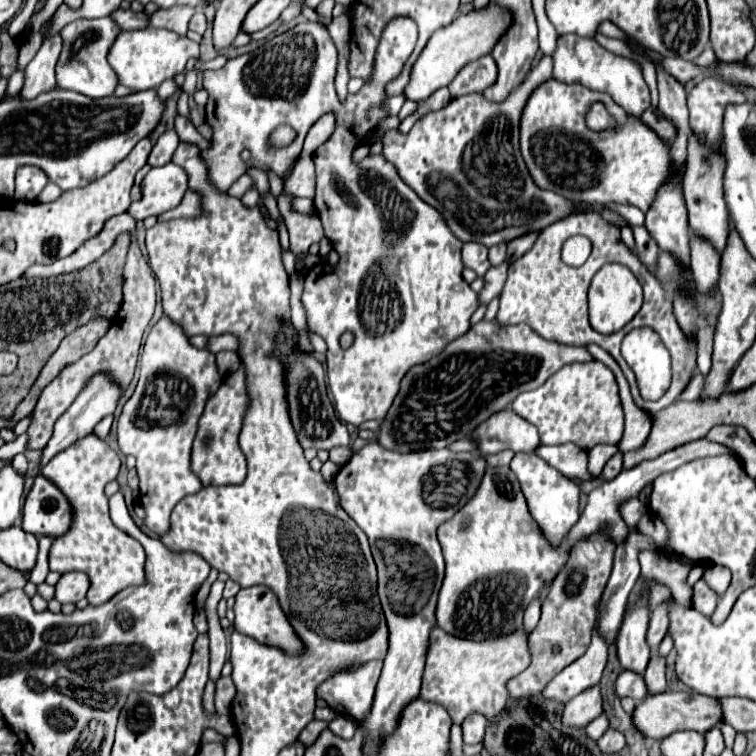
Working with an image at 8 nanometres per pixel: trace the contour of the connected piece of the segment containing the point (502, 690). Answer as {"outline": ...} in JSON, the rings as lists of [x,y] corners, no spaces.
{"outline":[[[524,625],[520,627],[520,631],[514,631],[514,635],[482,643],[458,639],[436,627],[430,635],[430,651],[422,677],[420,697],[444,705],[454,723],[462,723],[472,711],[478,711],[488,719],[492,719],[504,709],[508,701],[508,691],[506,691],[508,679],[520,675],[528,665],[530,665],[530,647]]]}

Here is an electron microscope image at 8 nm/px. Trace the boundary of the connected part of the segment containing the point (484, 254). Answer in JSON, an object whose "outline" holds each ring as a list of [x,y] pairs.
{"outline":[[[464,243],[462,245],[462,261],[466,267],[474,269],[480,277],[490,269],[488,249],[480,243]]]}

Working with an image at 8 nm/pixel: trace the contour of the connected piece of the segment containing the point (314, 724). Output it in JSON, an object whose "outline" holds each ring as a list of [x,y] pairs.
{"outline":[[[314,719],[314,721],[310,721],[310,723],[302,729],[302,733],[300,733],[298,739],[300,739],[304,745],[310,745],[326,727],[328,727],[328,721],[316,721],[316,719]]]}

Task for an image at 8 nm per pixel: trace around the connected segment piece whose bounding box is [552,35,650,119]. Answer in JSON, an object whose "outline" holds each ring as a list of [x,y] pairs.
{"outline":[[[562,35],[558,37],[556,51],[552,53],[554,59],[554,79],[562,83],[580,83],[584,87],[590,87],[594,91],[604,91],[614,97],[616,103],[620,103],[628,115],[640,119],[642,111],[650,107],[650,89],[642,77],[642,67],[628,57],[614,55],[606,51],[602,45],[598,45],[590,37],[580,35]]]}

